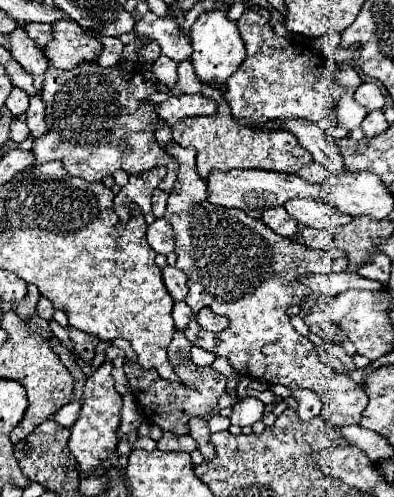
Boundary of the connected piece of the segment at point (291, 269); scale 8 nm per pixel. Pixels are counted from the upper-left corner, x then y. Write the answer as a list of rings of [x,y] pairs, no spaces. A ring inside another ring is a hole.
[[[179,145],[167,147],[169,155],[173,155],[179,161],[179,173],[177,173],[177,181],[173,191],[169,193],[169,201],[167,201],[167,209],[165,209],[165,221],[169,221],[169,225],[175,231],[175,253],[177,253],[177,267],[187,275],[189,279],[189,293],[185,297],[185,303],[191,307],[191,323],[185,329],[185,337],[197,345],[203,347],[207,351],[211,351],[217,357],[225,357],[231,367],[251,379],[263,379],[271,385],[281,383],[285,387],[289,387],[291,391],[295,389],[311,389],[315,391],[321,401],[323,401],[323,419],[331,425],[353,425],[361,421],[361,413],[367,407],[367,395],[363,391],[363,387],[359,385],[357,391],[357,383],[353,379],[349,379],[347,375],[341,375],[337,371],[333,371],[331,367],[321,363],[321,357],[315,351],[315,345],[299,335],[287,317],[287,309],[301,303],[303,301],[303,285],[299,283],[299,279],[303,275],[309,273],[319,273],[319,253],[343,253],[339,249],[331,249],[331,251],[317,251],[311,249],[307,245],[301,245],[293,239],[281,237],[277,233],[273,233],[261,219],[253,219],[249,217],[245,211],[241,209],[227,209],[227,207],[219,207],[207,201],[209,197],[209,189],[207,183],[197,175],[195,171],[195,149],[183,149]],[[209,307],[215,315],[227,317],[229,319],[229,327],[219,331],[219,333],[209,333],[205,329],[199,327],[199,323],[195,321],[195,315],[203,309]]]

